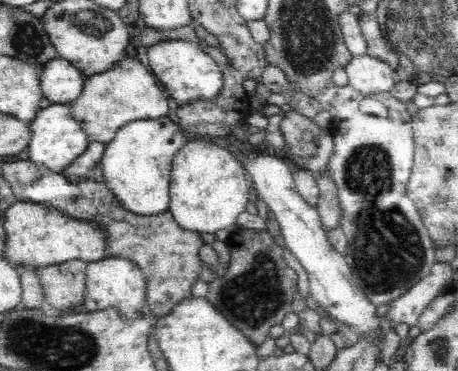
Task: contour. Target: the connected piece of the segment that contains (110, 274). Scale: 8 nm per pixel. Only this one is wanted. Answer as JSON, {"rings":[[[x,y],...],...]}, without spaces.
{"rings":[[[106,257],[87,264],[85,272],[86,291],[82,311],[95,312],[114,307],[124,321],[134,322],[147,309],[145,277],[136,263],[126,258]]]}

